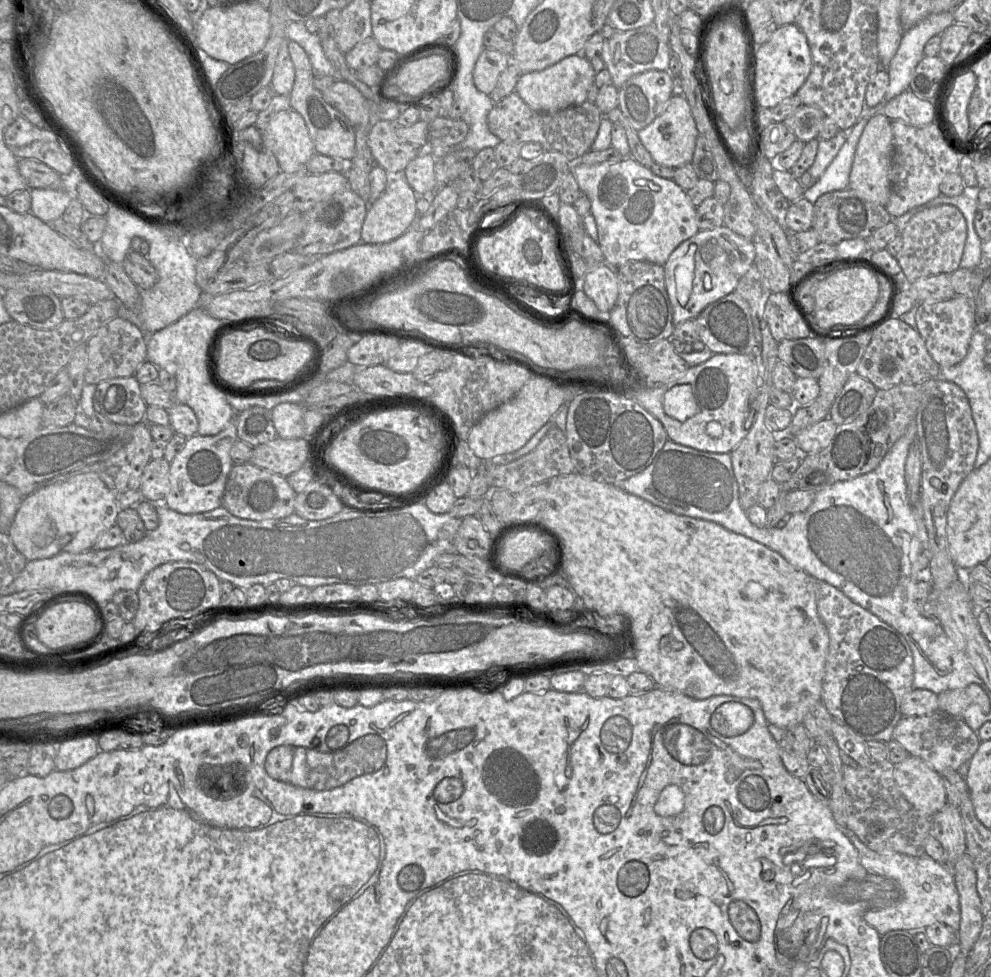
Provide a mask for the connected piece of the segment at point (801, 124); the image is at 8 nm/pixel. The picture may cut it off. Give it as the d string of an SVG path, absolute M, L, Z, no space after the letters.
M802 105L782 123L796 139L806 143L818 138L825 117L826 115L819 108Z

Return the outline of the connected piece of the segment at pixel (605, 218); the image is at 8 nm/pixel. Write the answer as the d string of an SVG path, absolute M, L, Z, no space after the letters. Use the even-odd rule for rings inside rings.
M631 156L618 163L572 163L571 172L581 192L585 193L591 202L590 213L595 219L598 231L597 243L603 253L604 262L612 268L619 268L630 261L664 265L678 245L700 231L696 221L697 207L692 204L687 192L673 179L656 176L650 168L639 164Z

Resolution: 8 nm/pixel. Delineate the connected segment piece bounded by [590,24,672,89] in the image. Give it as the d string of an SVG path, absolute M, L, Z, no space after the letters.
M651 24L627 31L615 31L609 39L605 39L601 58L592 58L590 63L596 73L607 68L612 84L619 89L629 78L645 71L669 72L670 54L669 44L661 38L655 25Z

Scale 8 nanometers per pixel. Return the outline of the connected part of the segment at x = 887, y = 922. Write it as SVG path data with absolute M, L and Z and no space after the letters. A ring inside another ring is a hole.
M847 827L841 828L859 853L861 865L868 873L878 874L894 881L900 897L891 906L868 911L864 914L865 922L877 930L882 937L891 931L927 928L940 922L958 932L960 926L959 894L955 886L952 869L944 863L938 863L929 856L913 857L901 853L878 853L869 849Z

